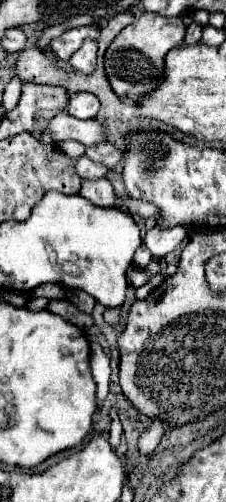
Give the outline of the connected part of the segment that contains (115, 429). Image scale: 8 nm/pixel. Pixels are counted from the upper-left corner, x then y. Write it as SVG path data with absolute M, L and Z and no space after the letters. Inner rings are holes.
M112 408L110 411L110 416L113 420L110 426L108 440L110 441L110 445L112 445L112 448L116 451L120 445L123 428L118 418L117 409Z

